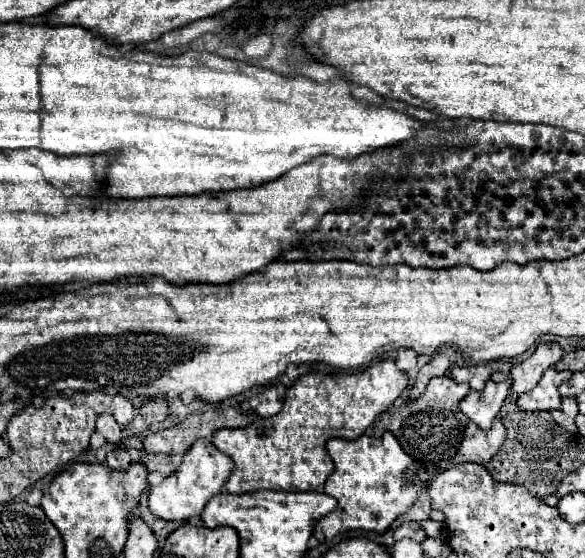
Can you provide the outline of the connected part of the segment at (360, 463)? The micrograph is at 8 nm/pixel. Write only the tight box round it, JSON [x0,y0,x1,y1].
[313,432,431,542]

